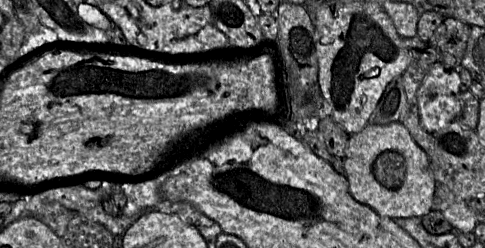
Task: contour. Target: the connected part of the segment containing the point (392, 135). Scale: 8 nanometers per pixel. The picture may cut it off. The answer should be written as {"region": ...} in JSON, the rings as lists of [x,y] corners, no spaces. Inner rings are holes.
{"region":[[[399,120],[387,125],[368,123],[361,131],[350,136],[345,150],[345,177],[349,183],[350,194],[356,201],[369,206],[381,216],[391,219],[422,218],[433,209],[437,185],[429,161],[427,154]]]}

